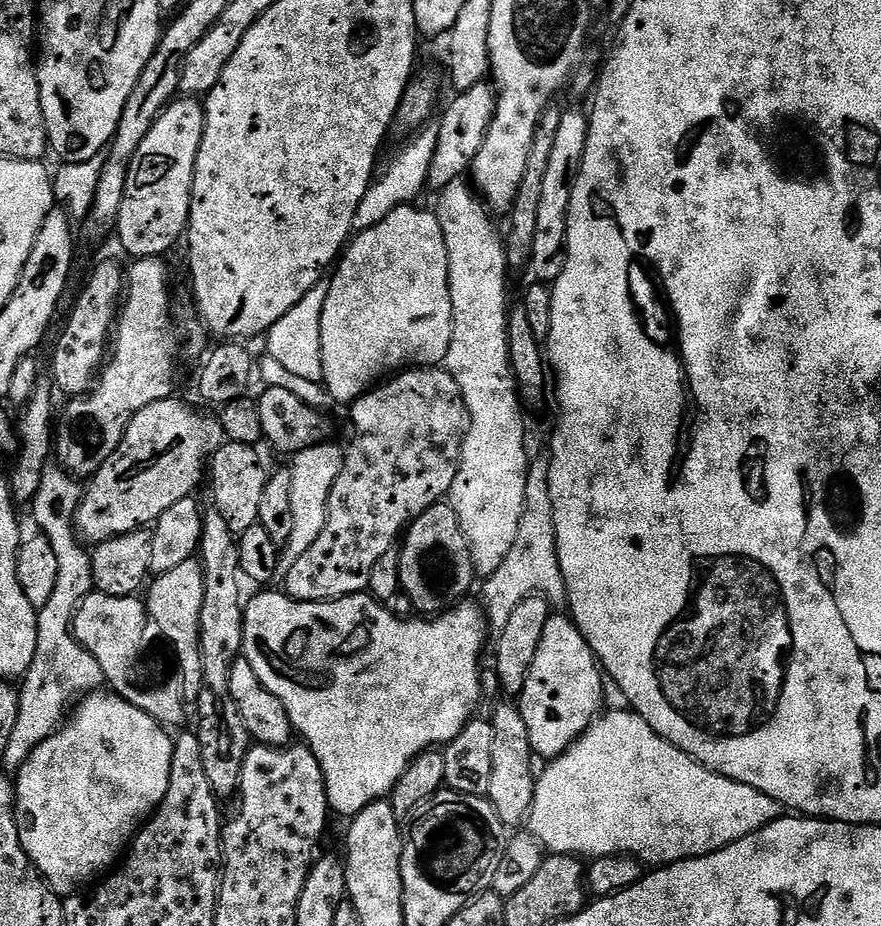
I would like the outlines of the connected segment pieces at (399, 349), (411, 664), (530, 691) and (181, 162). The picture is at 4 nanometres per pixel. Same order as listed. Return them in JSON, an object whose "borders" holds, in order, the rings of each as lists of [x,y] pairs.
{"borders":[[[[403,204],[403,205],[402,205],[402,206],[401,206],[401,208],[399,208],[399,209],[398,209],[398,210],[394,210],[394,211],[393,211],[393,212],[391,212],[391,213],[390,213],[390,214],[386,214],[386,218],[382,218],[382,222],[378,222],[378,226],[370,226],[370,230],[362,230],[362,231],[361,231],[361,232],[358,232],[358,233],[355,233],[355,235],[353,235],[353,236],[352,236],[352,237],[351,237],[351,239],[349,239],[349,241],[348,241],[348,243],[347,243],[347,245],[346,245],[346,247],[345,247],[345,249],[344,249],[344,251],[343,251],[343,253],[342,253],[342,255],[341,255],[341,256],[340,256],[340,257],[339,257],[339,260],[338,260],[338,263],[337,263],[337,264],[336,264],[336,265],[335,265],[335,268],[334,268],[334,271],[333,271],[333,272],[332,272],[332,273],[331,273],[331,276],[332,276],[332,275],[333,275],[333,276],[332,276],[332,280],[331,280],[331,276],[330,276],[330,279],[329,279],[329,280],[328,280],[328,281],[327,281],[327,285],[328,285],[328,293],[327,293],[327,294],[326,294],[326,306],[325,306],[325,307],[324,307],[324,309],[323,309],[323,310],[322,310],[322,370],[323,370],[323,371],[324,371],[324,382],[323,382],[323,385],[324,385],[324,387],[325,387],[325,388],[327,388],[327,390],[328,390],[328,395],[329,395],[329,397],[331,397],[331,399],[332,399],[332,400],[333,400],[333,401],[335,401],[335,403],[336,403],[336,400],[337,400],[337,402],[338,402],[338,403],[340,403],[340,404],[344,404],[344,406],[348,406],[348,405],[351,405],[351,403],[352,403],[352,401],[353,401],[353,400],[357,400],[357,398],[358,398],[358,397],[360,397],[360,396],[363,396],[363,395],[364,395],[364,393],[365,393],[365,392],[367,392],[367,391],[368,391],[368,389],[369,389],[369,388],[371,388],[371,387],[373,387],[373,385],[375,385],[375,384],[376,384],[376,383],[377,383],[377,381],[379,381],[379,380],[380,380],[380,379],[381,379],[381,378],[384,378],[384,377],[387,377],[387,376],[388,376],[388,375],[389,375],[389,374],[392,374],[392,373],[395,373],[395,372],[396,372],[396,371],[397,371],[397,370],[407,370],[407,369],[409,369],[409,368],[411,368],[411,367],[413,367],[413,366],[440,366],[440,365],[443,365],[443,363],[444,363],[444,359],[445,359],[445,358],[446,358],[446,350],[450,350],[450,334],[451,334],[451,333],[452,333],[452,303],[451,303],[451,302],[450,302],[450,270],[449,270],[449,269],[448,269],[448,255],[447,255],[447,254],[446,254],[446,238],[445,238],[445,237],[444,237],[444,235],[443,235],[443,234],[442,234],[442,226],[441,226],[441,225],[440,225],[440,223],[439,223],[439,222],[438,222],[438,218],[437,218],[437,217],[436,217],[436,213],[435,213],[435,211],[432,211],[432,210],[429,210],[429,209],[428,209],[428,212],[427,212],[427,210],[426,210],[426,209],[424,209],[424,208],[416,208],[416,207],[420,207],[420,206],[413,206],[413,205],[412,205],[412,204]]],[[[260,590],[249,604],[247,601],[243,605],[242,655],[246,658],[246,662],[250,662],[254,674],[258,674],[258,682],[262,682],[262,686],[266,686],[266,690],[270,690],[270,694],[274,694],[274,698],[278,698],[278,702],[286,706],[286,714],[290,714],[290,722],[299,739],[307,744],[314,758],[318,758],[318,766],[324,775],[328,807],[335,815],[337,812],[340,816],[351,818],[366,810],[366,806],[370,806],[375,800],[385,799],[398,782],[398,778],[402,778],[402,774],[411,766],[413,758],[437,746],[448,745],[451,740],[458,738],[458,734],[462,734],[465,726],[477,715],[476,707],[480,704],[480,651],[484,648],[484,639],[488,634],[490,635],[485,610],[479,603],[461,602],[431,618],[401,618],[367,591],[356,592],[353,596],[343,596],[337,600],[305,604],[283,591],[266,591],[270,590]]],[[[564,614],[549,615],[542,642],[538,642],[538,654],[534,654],[530,674],[526,674],[526,686],[518,697],[533,753],[547,758],[564,753],[601,715],[605,707],[604,684],[605,673],[576,623]]],[[[176,98],[160,113],[160,117],[150,126],[150,134],[142,138],[142,146],[134,154],[126,178],[126,190],[122,198],[122,210],[118,210],[114,236],[129,252],[129,257],[141,260],[151,256],[167,257],[167,252],[176,243],[185,239],[192,205],[192,187],[198,150],[202,146],[202,134],[206,126],[204,106],[196,98]]]]}

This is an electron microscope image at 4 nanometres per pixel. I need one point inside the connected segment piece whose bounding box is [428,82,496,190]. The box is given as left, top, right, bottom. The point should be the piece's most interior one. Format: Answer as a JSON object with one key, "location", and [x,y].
{"location":[459,136]}

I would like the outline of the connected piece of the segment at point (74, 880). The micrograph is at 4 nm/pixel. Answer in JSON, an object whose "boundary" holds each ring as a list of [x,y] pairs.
{"boundary":[[[97,690],[88,693],[73,707],[64,723],[56,729],[56,733],[50,738],[46,738],[46,742],[39,744],[30,754],[30,758],[26,758],[26,762],[21,766],[19,772],[15,773],[16,825],[18,826],[18,838],[22,842],[22,850],[30,858],[30,862],[37,872],[43,876],[44,883],[57,896],[67,898],[79,893],[81,889],[91,885],[97,879],[95,876],[99,872],[107,873],[121,859],[122,853],[131,845],[145,821],[160,807],[161,802],[166,798],[166,790],[170,786],[170,762],[172,761],[174,740],[171,735],[168,737],[168,732],[169,729],[165,725],[159,724],[150,714],[146,714],[146,710],[138,710],[138,706],[134,706],[129,700],[123,700],[121,696],[111,690]]]}

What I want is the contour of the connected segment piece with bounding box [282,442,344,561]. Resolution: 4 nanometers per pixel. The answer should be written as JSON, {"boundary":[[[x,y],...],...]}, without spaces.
{"boundary":[[[325,442],[315,444],[312,448],[307,448],[295,453],[291,457],[292,464],[288,468],[290,474],[290,514],[293,515],[293,529],[290,530],[290,538],[287,544],[283,545],[283,555],[289,561],[302,558],[310,546],[314,546],[315,539],[322,532],[322,526],[326,522],[326,502],[330,496],[330,490],[334,484],[334,478],[342,468],[344,454],[341,445]]]}

